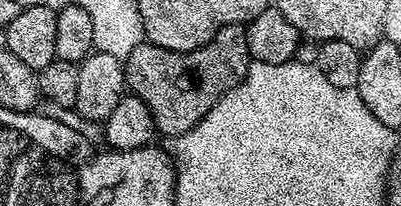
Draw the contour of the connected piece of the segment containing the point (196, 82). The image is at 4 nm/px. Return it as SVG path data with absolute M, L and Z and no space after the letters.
M225 31L217 40L190 52L165 50L142 41L125 57L126 86L148 105L154 128L160 134L176 137L189 131L231 89L229 79L232 79L233 69L240 71L244 63L251 61L245 41L235 39L236 35Z

